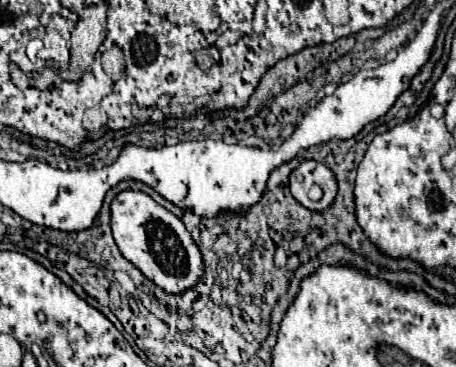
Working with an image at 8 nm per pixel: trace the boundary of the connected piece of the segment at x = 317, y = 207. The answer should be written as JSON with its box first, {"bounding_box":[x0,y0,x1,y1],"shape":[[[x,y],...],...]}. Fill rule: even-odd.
{"bounding_box":[290,160,338,212],"shape":[[[304,160],[290,174],[290,192],[308,210],[322,212],[324,208],[328,208],[334,202],[336,192],[338,192],[334,172],[328,166],[324,166],[322,162]],[[312,184],[318,184],[324,190],[324,198],[318,202],[312,202],[306,198],[306,192],[310,190]]]}

